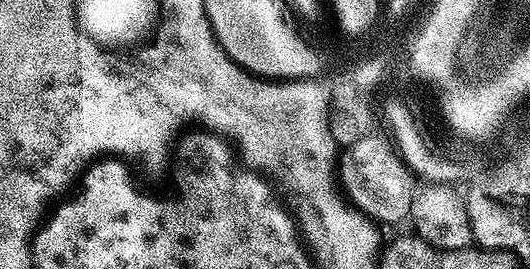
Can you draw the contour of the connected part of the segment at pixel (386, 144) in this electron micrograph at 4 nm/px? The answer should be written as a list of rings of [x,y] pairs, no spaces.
[[[379,132],[370,134],[361,140],[357,140],[352,146],[346,147],[344,154],[347,155],[344,158],[342,155],[341,163],[337,168],[337,176],[341,181],[346,197],[369,218],[384,224],[383,222],[399,222],[402,218],[404,221],[410,215],[411,205],[417,193],[417,185],[415,186],[417,178],[410,167],[406,165],[398,150],[396,150],[392,139],[387,136],[382,138],[381,134]]]

